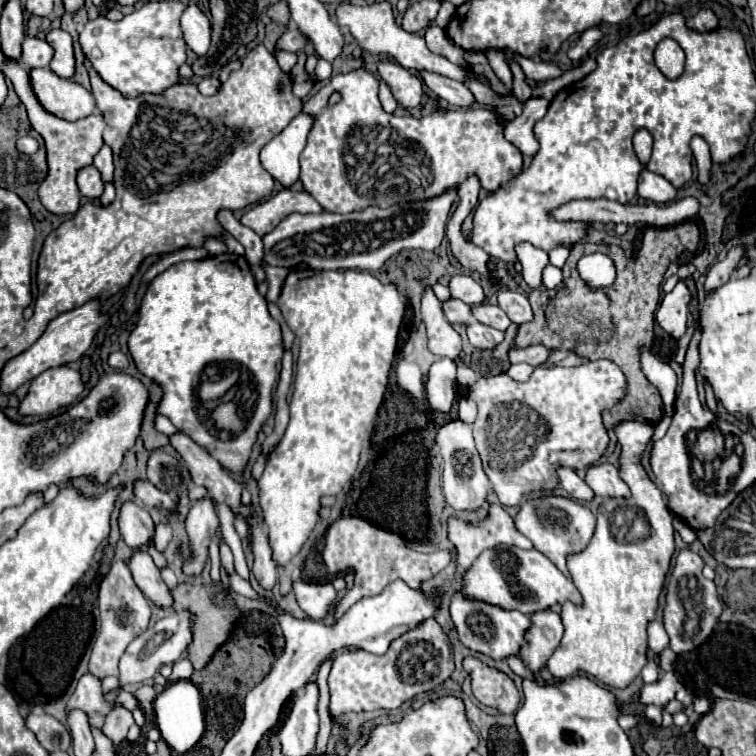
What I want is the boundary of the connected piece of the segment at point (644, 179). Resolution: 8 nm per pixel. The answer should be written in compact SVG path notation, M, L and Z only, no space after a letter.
M644 169L638 175L638 195L646 201L662 205L676 197L676 189L662 175L656 175L656 173Z

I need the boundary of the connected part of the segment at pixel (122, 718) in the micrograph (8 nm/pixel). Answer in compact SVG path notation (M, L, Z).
M116 709L114 713L108 715L102 731L104 731L104 735L106 735L108 739L112 739L114 747L118 749L120 743L126 739L126 731L128 731L130 725L132 725L132 715L130 715L130 711L126 711L126 709Z

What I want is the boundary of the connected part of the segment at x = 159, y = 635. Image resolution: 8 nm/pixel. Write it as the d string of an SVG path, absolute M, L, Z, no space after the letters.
M188 611L180 613L170 613L164 619L160 619L156 625L148 627L142 635L138 635L126 653L120 659L120 683L142 683L152 679L162 665L172 665L178 661L182 655L188 653L188 645L192 643L192 629L194 629L194 619Z

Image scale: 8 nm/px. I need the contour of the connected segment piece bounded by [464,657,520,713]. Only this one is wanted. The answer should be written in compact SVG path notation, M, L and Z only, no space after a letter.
M474 657L464 659L464 669L472 679L474 697L480 703L496 707L502 713L516 713L520 705L520 693L504 673L480 663Z

